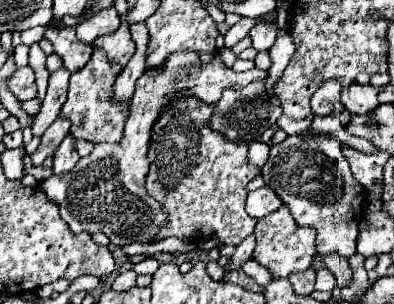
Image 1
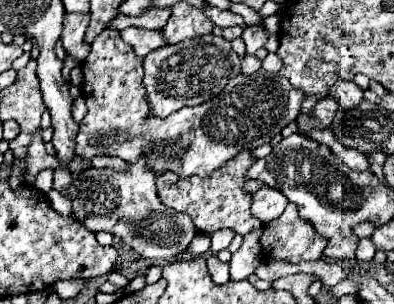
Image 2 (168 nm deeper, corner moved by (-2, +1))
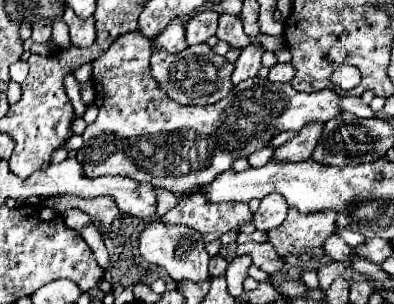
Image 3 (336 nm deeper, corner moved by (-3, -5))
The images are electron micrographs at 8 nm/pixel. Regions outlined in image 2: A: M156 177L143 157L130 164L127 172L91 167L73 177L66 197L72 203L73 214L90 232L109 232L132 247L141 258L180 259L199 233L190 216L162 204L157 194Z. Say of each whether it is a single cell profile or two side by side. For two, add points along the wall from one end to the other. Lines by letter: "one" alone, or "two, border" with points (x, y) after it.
A: one

